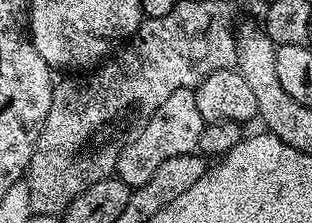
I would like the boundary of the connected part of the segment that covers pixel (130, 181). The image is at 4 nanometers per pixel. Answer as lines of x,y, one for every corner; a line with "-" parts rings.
190,88
173,90
161,106
149,118
149,122
140,132
131,137
131,141
121,150
117,158
117,166
114,175
125,182
128,188
140,188
153,178
157,166
165,162
165,158
175,158
186,152
195,152
197,149
197,138
201,138
201,130
205,121
201,118
201,110
197,110
197,98

